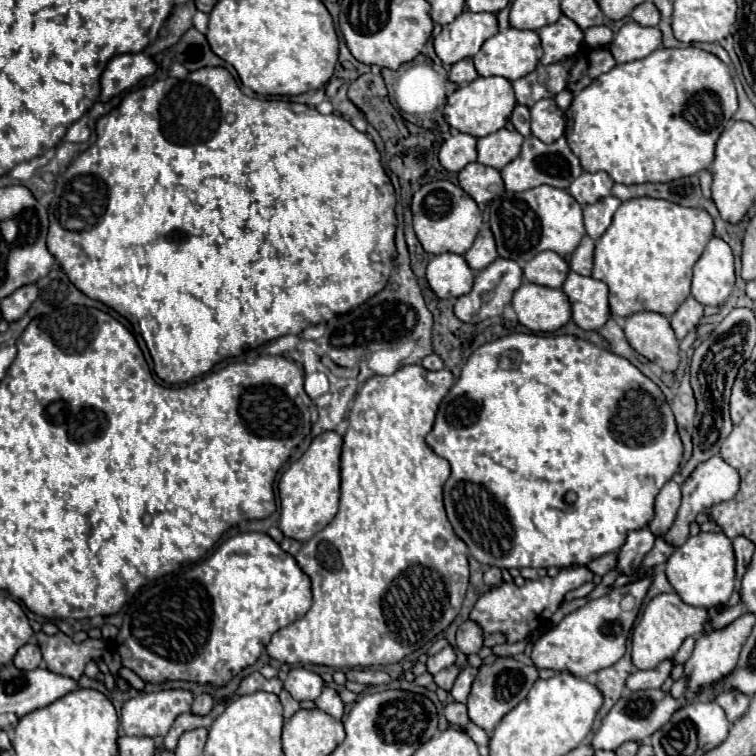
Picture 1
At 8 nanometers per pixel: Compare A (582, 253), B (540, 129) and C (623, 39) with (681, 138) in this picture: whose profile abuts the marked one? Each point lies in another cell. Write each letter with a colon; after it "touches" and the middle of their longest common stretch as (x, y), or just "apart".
A: apart
B: touches (565, 128)
C: touches (641, 57)

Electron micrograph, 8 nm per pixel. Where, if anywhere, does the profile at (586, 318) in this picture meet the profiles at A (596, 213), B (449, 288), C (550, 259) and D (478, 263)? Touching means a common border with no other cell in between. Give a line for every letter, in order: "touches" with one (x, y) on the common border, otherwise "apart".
A: apart
B: apart
C: touches (565, 279)
D: apart

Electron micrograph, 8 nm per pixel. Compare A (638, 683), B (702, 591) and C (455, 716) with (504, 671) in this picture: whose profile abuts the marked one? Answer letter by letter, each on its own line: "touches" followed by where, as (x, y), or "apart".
A: apart
B: apart
C: touches (467, 711)

